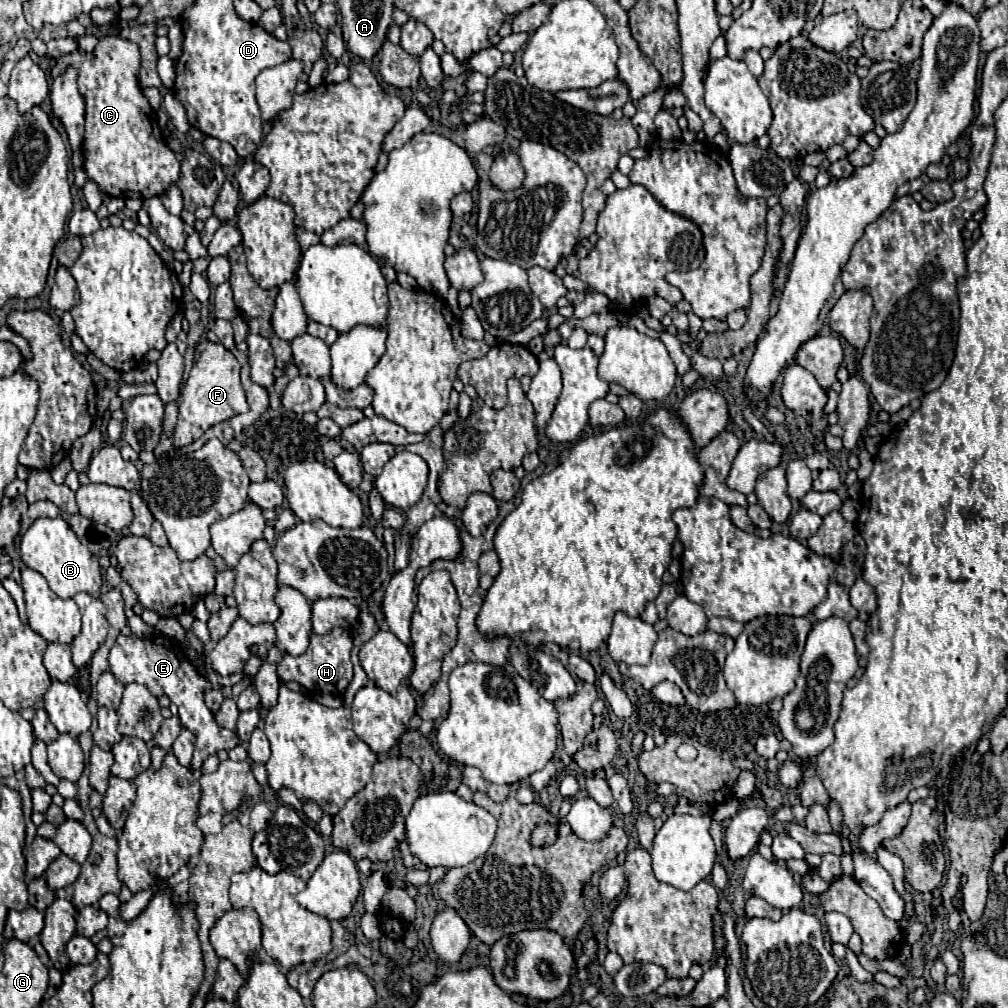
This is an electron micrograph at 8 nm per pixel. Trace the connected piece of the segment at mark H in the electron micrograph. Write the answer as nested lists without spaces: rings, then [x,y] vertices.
[[[334,627],[328,635],[312,635],[310,645],[304,655],[282,655],[282,661],[276,665],[277,674],[281,681],[298,681],[310,695],[318,693],[330,693],[330,695],[344,695],[352,681],[352,633],[344,627]]]

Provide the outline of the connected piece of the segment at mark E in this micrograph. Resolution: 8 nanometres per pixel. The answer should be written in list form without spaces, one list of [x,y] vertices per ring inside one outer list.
[[[120,635],[114,643],[114,647],[110,649],[110,671],[114,673],[114,677],[120,683],[140,683],[146,685],[156,697],[166,695],[172,703],[176,703],[178,707],[178,719],[180,725],[188,731],[194,733],[196,737],[196,749],[194,749],[194,759],[192,759],[192,769],[200,769],[202,761],[210,755],[210,753],[218,753],[218,751],[230,751],[236,745],[240,745],[240,737],[236,731],[228,731],[222,729],[214,715],[210,713],[210,709],[204,703],[204,693],[210,689],[216,689],[210,681],[206,681],[194,667],[192,663],[186,659],[184,649],[180,647],[180,643],[164,637],[164,635],[152,635],[146,639],[140,637],[124,637]]]

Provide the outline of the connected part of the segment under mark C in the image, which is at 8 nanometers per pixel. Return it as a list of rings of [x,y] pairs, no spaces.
[[[104,35],[98,39],[94,53],[72,51],[62,55],[52,67],[52,79],[74,67],[78,73],[78,89],[86,103],[86,131],[82,143],[84,171],[88,181],[94,181],[100,193],[108,197],[148,199],[162,195],[180,177],[180,161],[168,149],[158,127],[156,113],[144,97],[138,73],[138,45],[120,35]]]

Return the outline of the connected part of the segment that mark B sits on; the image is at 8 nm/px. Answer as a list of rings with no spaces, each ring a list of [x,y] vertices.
[[[62,517],[36,519],[34,525],[22,535],[20,557],[26,563],[26,567],[38,571],[48,581],[50,589],[62,599],[72,599],[76,593],[98,595],[102,587],[102,575],[100,575],[98,561],[78,541],[78,537],[72,533],[72,529]]]

